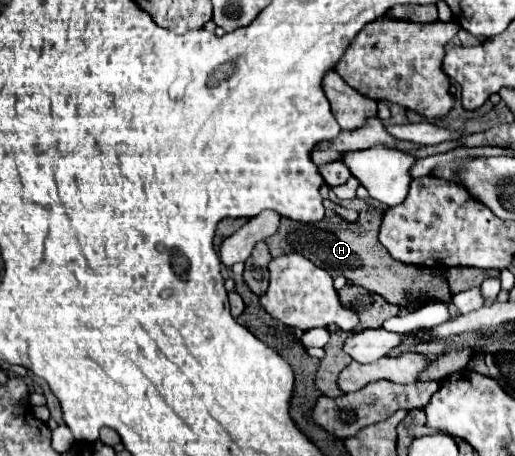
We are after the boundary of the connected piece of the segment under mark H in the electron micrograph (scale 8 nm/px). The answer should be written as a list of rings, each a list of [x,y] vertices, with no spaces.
[[[371,209],[361,211],[359,219],[355,223],[347,223],[345,219],[339,219],[335,215],[335,223],[297,223],[289,221],[287,217],[281,219],[281,225],[273,237],[267,239],[269,251],[273,257],[285,255],[285,253],[301,253],[309,261],[313,261],[317,267],[323,267],[329,271],[333,277],[343,275],[351,285],[365,287],[373,293],[379,293],[387,301],[399,305],[399,307],[413,307],[433,303],[433,301],[443,301],[451,309],[451,317],[459,315],[455,305],[451,303],[451,293],[447,287],[445,277],[435,275],[433,269],[429,267],[415,267],[415,265],[405,265],[397,263],[389,251],[379,243],[379,225],[383,219],[381,209]]]

